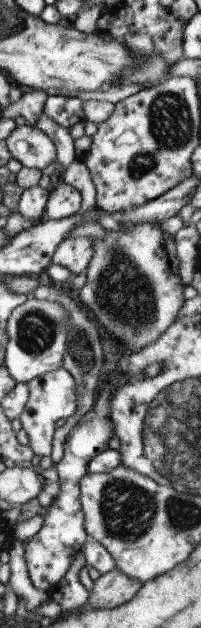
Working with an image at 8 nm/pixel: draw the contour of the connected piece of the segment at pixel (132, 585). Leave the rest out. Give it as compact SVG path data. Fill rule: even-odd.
M114 568L108 573L101 574L92 584L89 593L92 609L114 609L128 603L142 585L138 580L124 575L120 569Z

